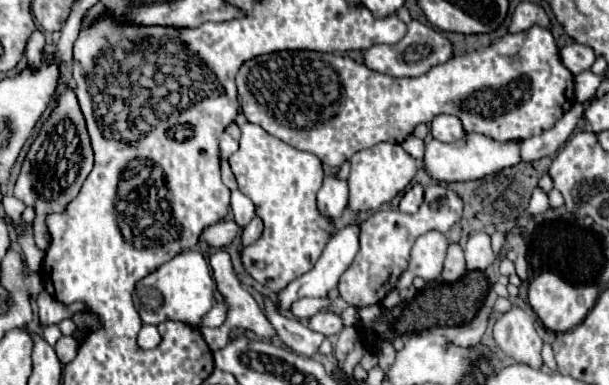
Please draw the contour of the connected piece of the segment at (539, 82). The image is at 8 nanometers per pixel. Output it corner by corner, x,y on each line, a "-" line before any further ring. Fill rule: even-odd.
534,25
532,29
528,31
522,31
522,33
514,33
514,35
504,35
502,39
498,39
496,43
488,45
486,49
482,51
474,51
474,53
462,53
462,55
454,55
448,63
444,65
438,65
434,69
430,69
428,73
420,75
420,77
404,77
404,79
394,79
390,75
382,75
382,73
376,73
372,69
368,69
364,63
356,63
354,59
350,59
348,55
334,55
334,53
318,53
318,51
280,51
280,53
268,53
268,55
260,55
260,57
254,57
250,61
246,61
238,75
236,75
236,85
238,85
238,99
240,99
240,105
242,105
242,113
246,115
246,119
250,123
256,123
260,125
262,129
266,129
270,135
274,135
276,139
282,139
284,143
292,145
294,149
300,149
300,151
306,151
306,153
312,153
316,155
324,165
332,167
332,169
340,169
342,163
346,159
350,159
356,151
362,151
362,149
370,149
374,147
376,143
382,143
382,141
388,141
388,143
402,143
410,133
412,129
418,125
418,123
430,123
436,115
442,115
442,113
450,113
450,115
456,115
462,125
464,125
464,131
466,133
482,133
482,135
488,135
488,137
494,137
496,141
514,141
514,139
528,139
528,137
534,137
534,135
540,135
544,133
546,129
550,129
572,105
574,105
574,75
564,67
562,59
560,59
560,51
558,51
558,45
552,37
552,33
548,29
542,29
538,25
-
342,91
344,91
344,117
340,119
338,111
340,111
340,97
342,97

